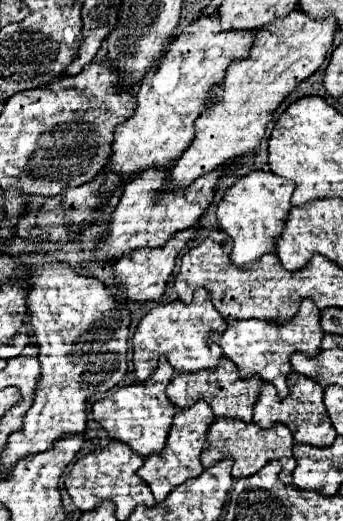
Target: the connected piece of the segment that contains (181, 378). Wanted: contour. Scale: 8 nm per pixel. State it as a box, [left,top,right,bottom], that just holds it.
[167,356,263,422]

